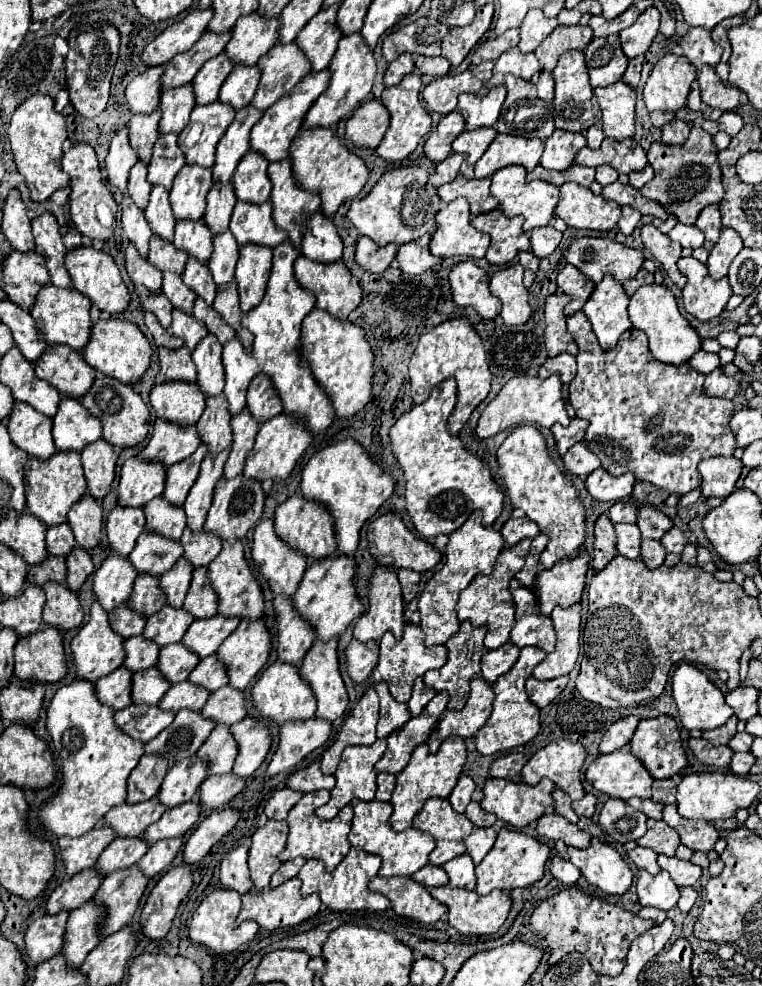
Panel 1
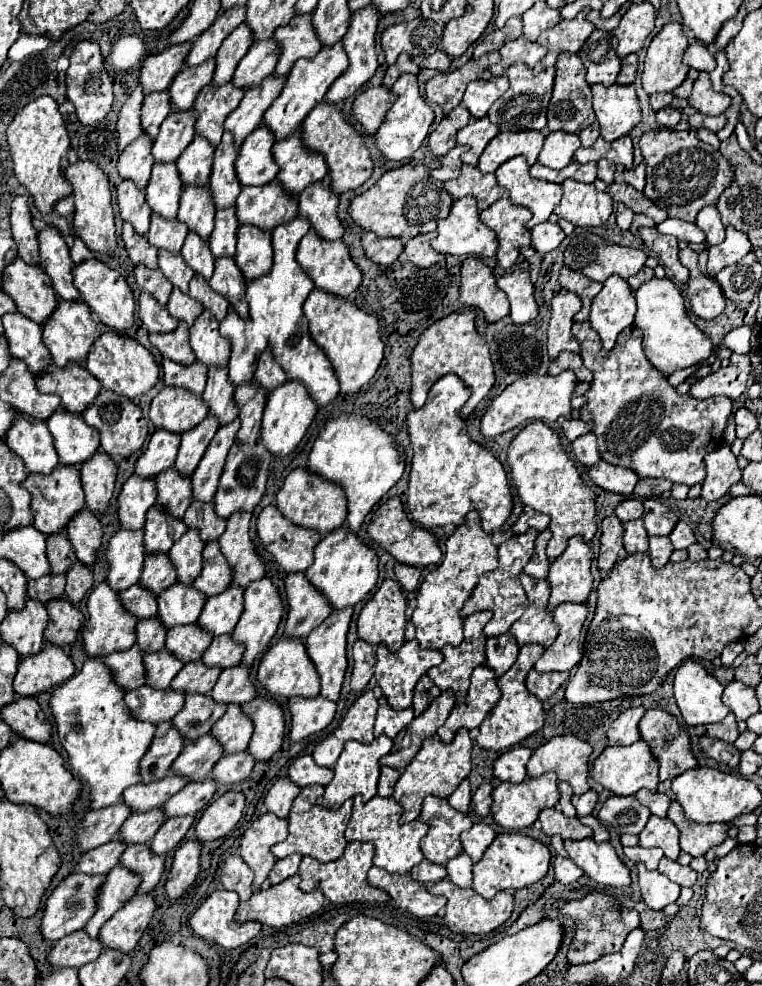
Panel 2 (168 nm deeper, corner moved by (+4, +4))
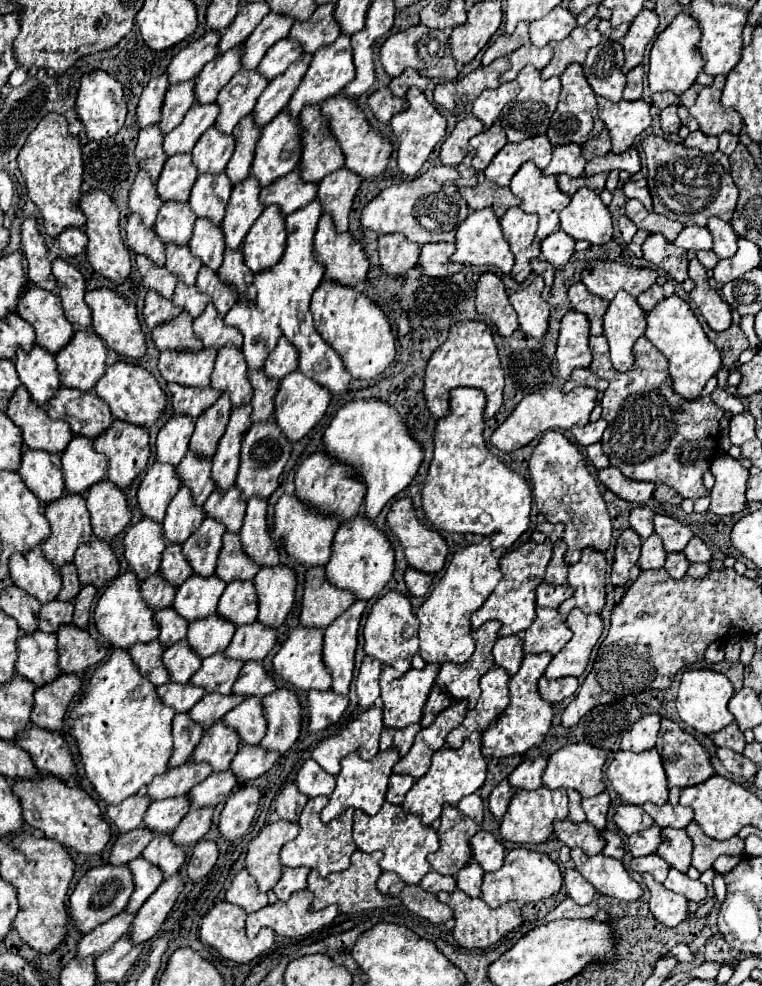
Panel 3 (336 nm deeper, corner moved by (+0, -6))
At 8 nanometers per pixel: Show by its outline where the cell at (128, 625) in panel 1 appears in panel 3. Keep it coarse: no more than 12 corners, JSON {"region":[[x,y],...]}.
{"region":[[160,572],[142,582],[142,596],[154,610],[166,608],[176,596]]}

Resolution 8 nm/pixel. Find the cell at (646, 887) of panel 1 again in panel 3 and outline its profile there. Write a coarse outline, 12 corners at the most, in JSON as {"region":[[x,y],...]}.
{"region":[[650,874],[650,912],[664,926],[688,918],[688,900],[666,890]]}

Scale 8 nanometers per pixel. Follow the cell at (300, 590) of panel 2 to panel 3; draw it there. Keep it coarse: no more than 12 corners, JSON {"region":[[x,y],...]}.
{"region":[[324,566],[304,582],[300,626],[328,628],[356,596],[328,584]]}

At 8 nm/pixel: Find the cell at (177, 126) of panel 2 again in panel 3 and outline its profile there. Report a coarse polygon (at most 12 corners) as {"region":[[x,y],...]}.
{"region":[[216,102],[194,104],[166,134],[168,156],[190,152],[216,122]]}

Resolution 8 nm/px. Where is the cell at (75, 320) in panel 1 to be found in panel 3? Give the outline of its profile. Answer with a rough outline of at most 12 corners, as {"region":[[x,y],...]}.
{"region":[[76,332],[56,354],[62,386],[90,392],[108,350],[94,332]]}

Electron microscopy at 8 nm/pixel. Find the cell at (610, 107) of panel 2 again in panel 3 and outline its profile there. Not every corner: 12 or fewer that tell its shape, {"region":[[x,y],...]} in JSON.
{"region":[[598,98],[614,154],[626,152],[652,122],[644,100]]}

